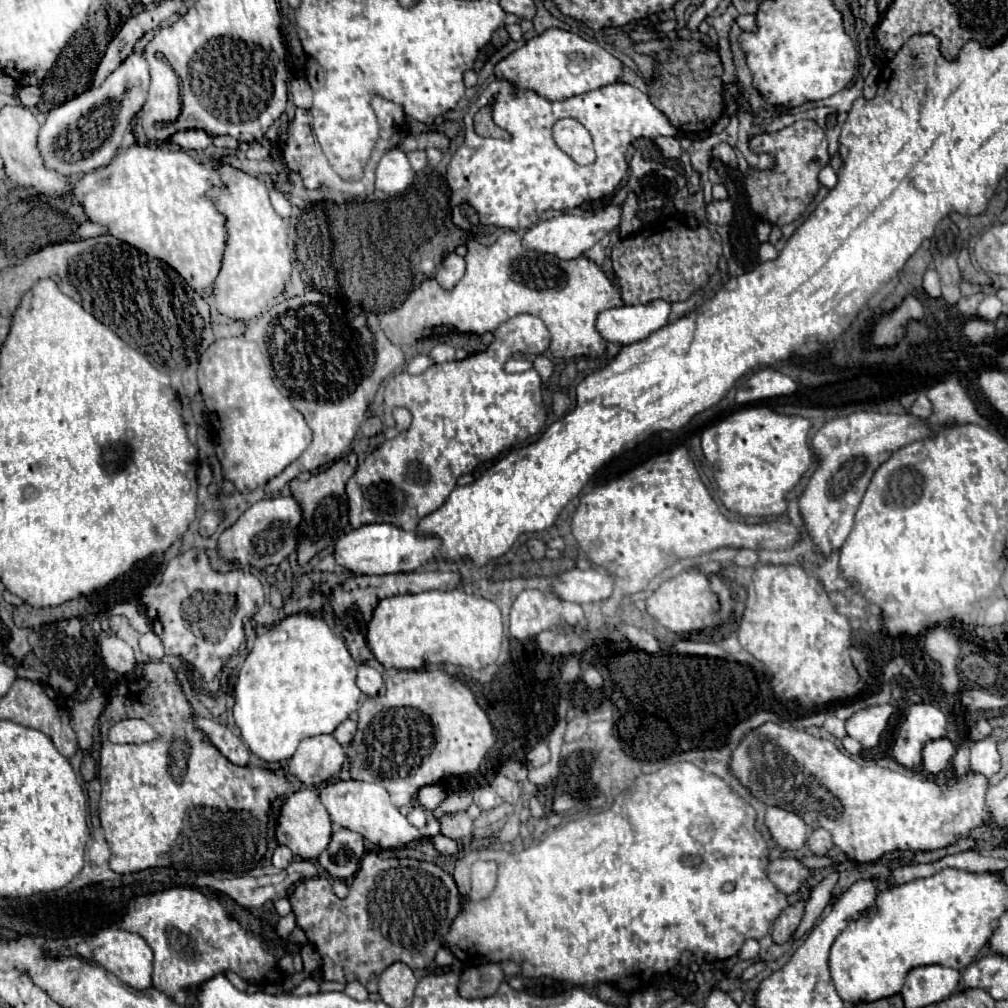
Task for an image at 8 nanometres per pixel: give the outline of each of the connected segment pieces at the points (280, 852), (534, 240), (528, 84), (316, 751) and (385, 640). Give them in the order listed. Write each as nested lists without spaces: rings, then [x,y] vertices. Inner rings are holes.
[[[277,846],[275,852],[273,852],[271,862],[273,862],[275,868],[283,870],[283,868],[287,868],[287,866],[293,862],[293,852],[291,852],[287,846]]]
[[[607,206],[603,212],[595,214],[595,216],[573,216],[573,214],[561,214],[561,216],[555,216],[551,220],[545,220],[545,222],[539,222],[535,226],[531,226],[521,244],[531,250],[531,252],[543,252],[543,254],[553,254],[561,260],[571,260],[571,258],[577,258],[581,254],[585,254],[593,244],[597,244],[607,232],[615,230],[619,226],[619,220],[621,220],[621,208],[619,206]]]
[[[549,28],[543,34],[531,38],[525,46],[495,66],[497,78],[513,80],[515,84],[521,84],[521,88],[533,88],[537,94],[549,100],[565,100],[581,92],[615,84],[621,72],[623,62],[609,54],[603,46],[561,28]]]
[[[333,736],[305,738],[289,760],[289,772],[303,784],[319,786],[337,776],[345,762],[345,752]]]
[[[463,588],[383,598],[367,628],[367,644],[375,658],[385,668],[397,670],[419,670],[437,664],[455,664],[479,670],[497,660],[501,638],[503,620],[497,604],[467,594]]]

